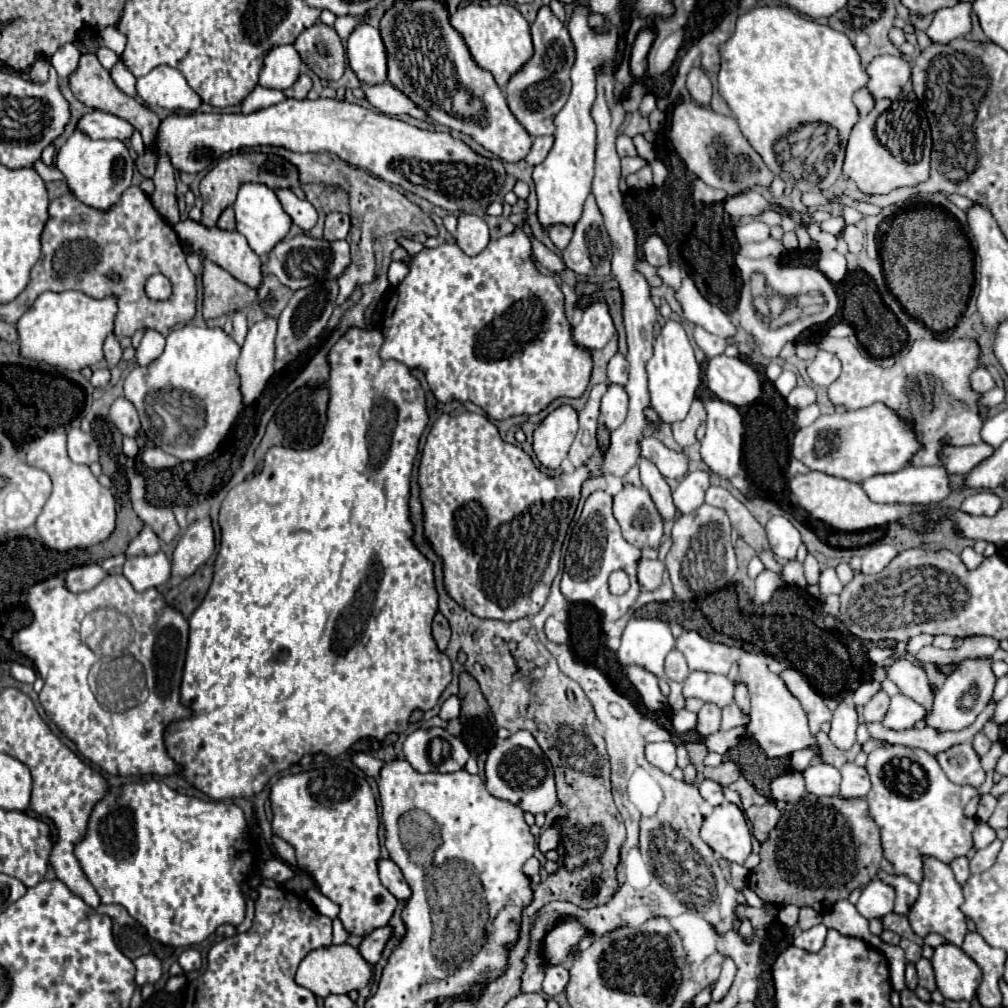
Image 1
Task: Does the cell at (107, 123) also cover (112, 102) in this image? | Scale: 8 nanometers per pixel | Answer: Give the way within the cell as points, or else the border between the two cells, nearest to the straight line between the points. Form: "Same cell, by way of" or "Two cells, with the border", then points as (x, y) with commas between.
Two cells, with the border (91, 109), (102, 110), (102, 112), (114, 114), (114, 116), (118, 116), (122, 120), (127, 120), (130, 124), (134, 125), (135, 131)

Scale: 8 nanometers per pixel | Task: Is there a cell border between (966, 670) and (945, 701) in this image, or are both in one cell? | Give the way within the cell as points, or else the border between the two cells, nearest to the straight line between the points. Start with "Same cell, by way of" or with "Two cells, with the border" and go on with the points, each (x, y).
Same cell, by way of (958, 687)

